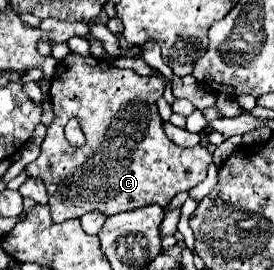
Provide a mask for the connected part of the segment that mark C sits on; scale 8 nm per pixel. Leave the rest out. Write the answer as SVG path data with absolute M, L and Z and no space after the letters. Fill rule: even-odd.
M69 53L63 61L57 63L55 75L51 79L51 105L55 119L47 125L47 135L41 145L39 157L25 165L25 173L29 177L37 177L45 183L49 193L51 217L55 223L63 223L67 219L77 219L85 213L103 213L107 217L123 211L133 211L145 205L169 205L171 199L199 185L207 175L207 165L211 163L211 153L207 147L197 145L191 149L177 147L171 139L167 139L163 131L163 121L157 113L157 99L163 97L165 83L157 77L141 77L131 69L119 69L109 65L107 61L99 61L95 57L81 57L77 53ZM69 119L77 119L81 131L85 133L85 145L73 147L63 133L63 127Z

